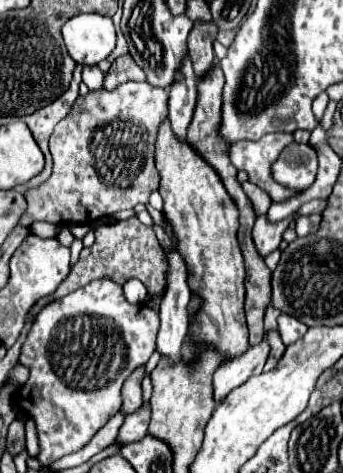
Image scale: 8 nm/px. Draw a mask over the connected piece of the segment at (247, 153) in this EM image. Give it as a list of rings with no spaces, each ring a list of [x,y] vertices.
[[[269,133],[255,143],[233,143],[233,147],[229,147],[229,159],[237,169],[243,169],[249,181],[261,187],[273,203],[281,203],[299,193],[277,183],[271,173],[271,165],[289,143],[293,143],[291,133]]]

